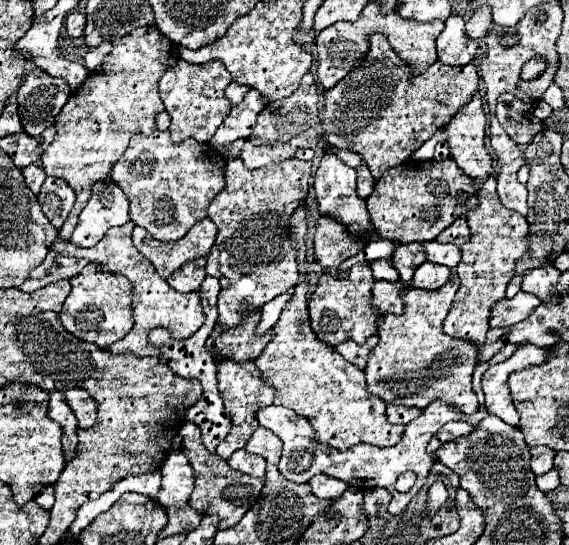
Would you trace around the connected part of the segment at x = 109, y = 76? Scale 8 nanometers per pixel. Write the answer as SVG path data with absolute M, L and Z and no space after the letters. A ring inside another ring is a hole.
M137 27L133 29L129 35L115 39L113 41L113 51L109 53L109 59L105 61L105 67L101 67L101 71L91 73L83 87L79 87L77 91L71 93L69 101L63 105L61 113L55 119L55 127L57 127L57 135L53 139L53 143L47 147L47 151L41 155L41 163L47 175L55 175L65 179L75 195L77 201L73 205L73 211L69 213L65 225L59 231L61 239L69 239L71 233L77 227L77 219L81 209L87 205L89 197L91 197L91 187L93 183L97 183L99 179L107 177L113 163L123 155L125 147L129 145L129 139L133 133L143 133L149 135L151 131L155 131L155 115L159 111L163 111L163 103L157 91L157 83L161 79L161 75L173 67L173 63L177 63L177 47L171 43L171 39L165 39L165 35L161 35L155 27Z

